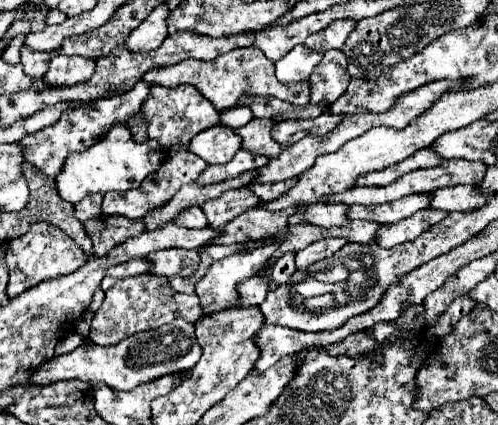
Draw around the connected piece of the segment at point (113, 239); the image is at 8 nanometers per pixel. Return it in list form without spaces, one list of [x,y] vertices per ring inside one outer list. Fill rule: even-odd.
[[[101,214],[83,222],[87,236],[93,240],[93,254],[105,256],[113,246],[125,242],[131,236],[139,236],[143,228],[143,220],[131,220],[127,216],[107,216]]]

